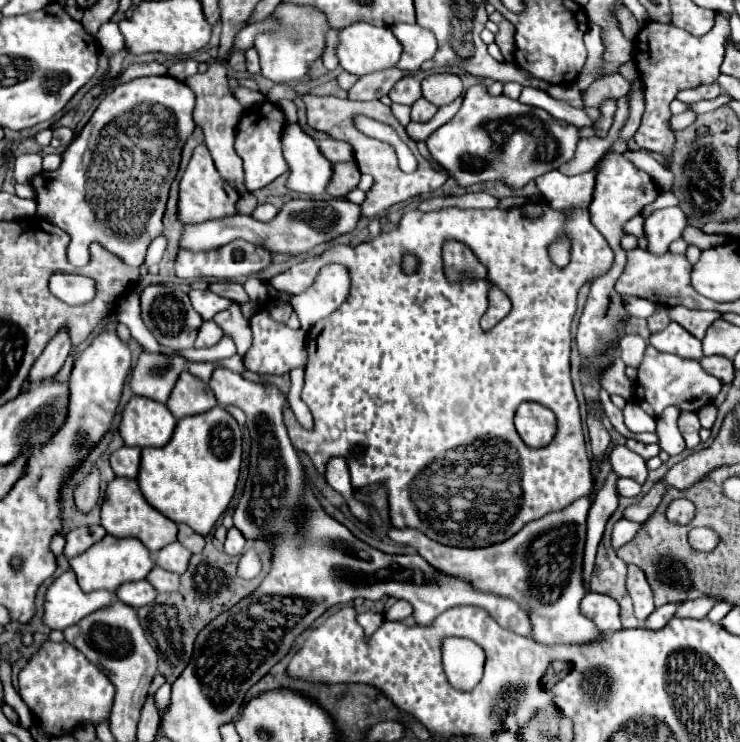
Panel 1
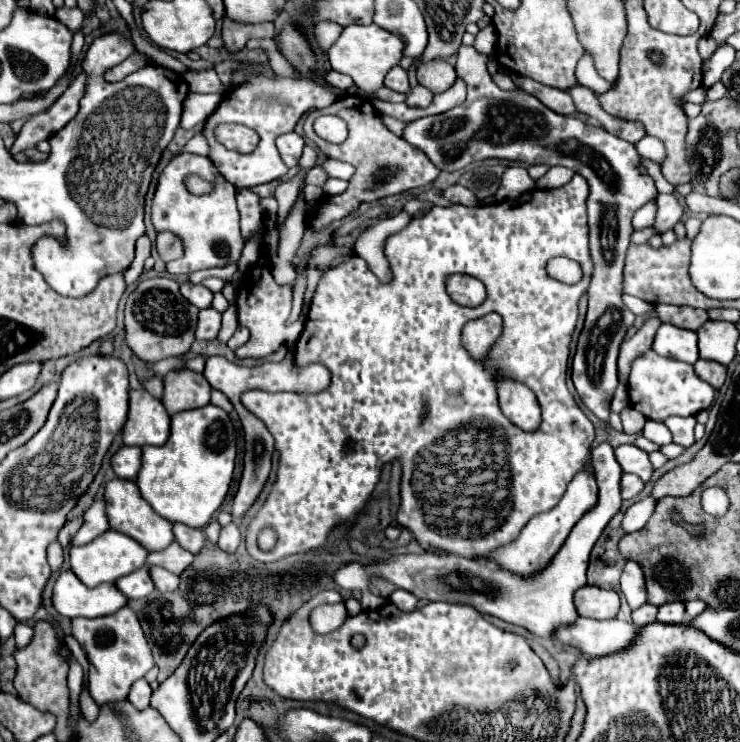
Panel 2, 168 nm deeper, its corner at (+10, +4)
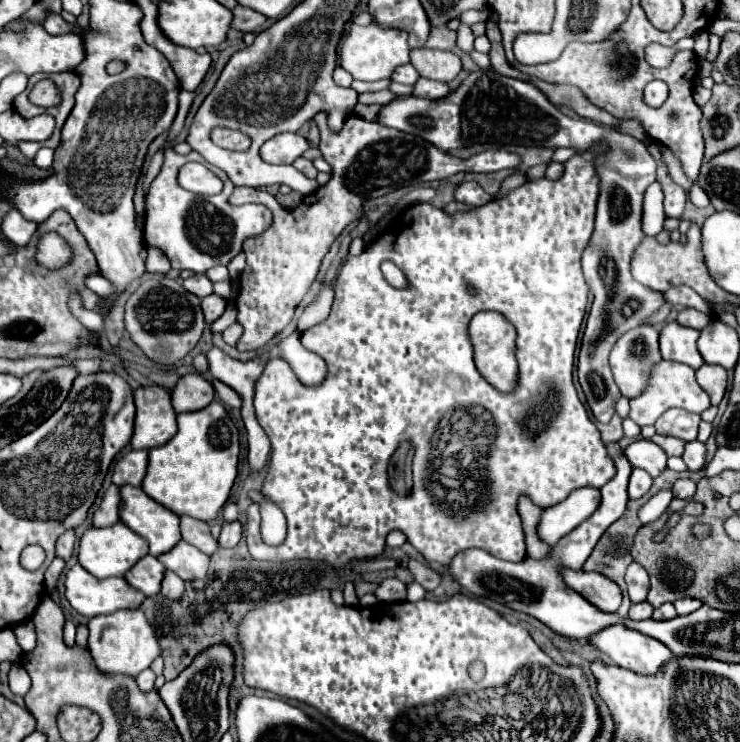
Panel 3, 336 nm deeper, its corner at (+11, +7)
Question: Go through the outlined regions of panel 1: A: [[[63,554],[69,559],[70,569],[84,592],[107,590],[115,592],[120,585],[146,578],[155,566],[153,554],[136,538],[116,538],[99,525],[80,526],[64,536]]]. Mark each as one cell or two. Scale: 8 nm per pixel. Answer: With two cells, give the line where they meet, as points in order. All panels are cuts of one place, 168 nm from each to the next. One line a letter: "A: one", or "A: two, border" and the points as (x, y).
A: two, border (107, 533), (81, 553), (69, 559)

